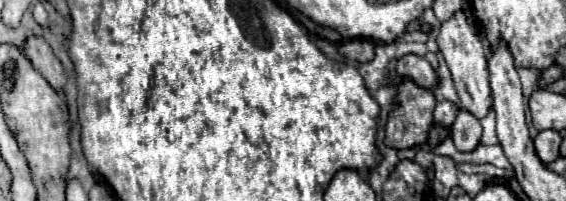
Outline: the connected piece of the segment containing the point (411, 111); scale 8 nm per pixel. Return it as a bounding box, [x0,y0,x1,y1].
[387,79,433,149]

